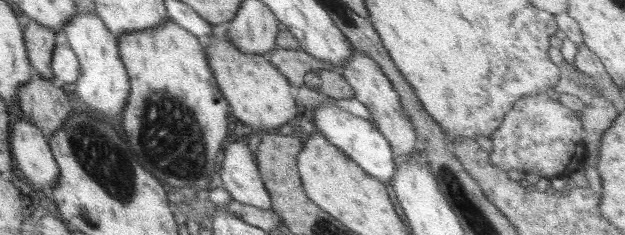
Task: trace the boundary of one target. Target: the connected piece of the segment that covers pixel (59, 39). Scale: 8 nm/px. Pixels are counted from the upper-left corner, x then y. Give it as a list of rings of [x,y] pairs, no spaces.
[[[62,30],[55,33],[55,47],[51,60],[51,71],[57,85],[76,82],[80,76],[80,65],[76,53]]]

